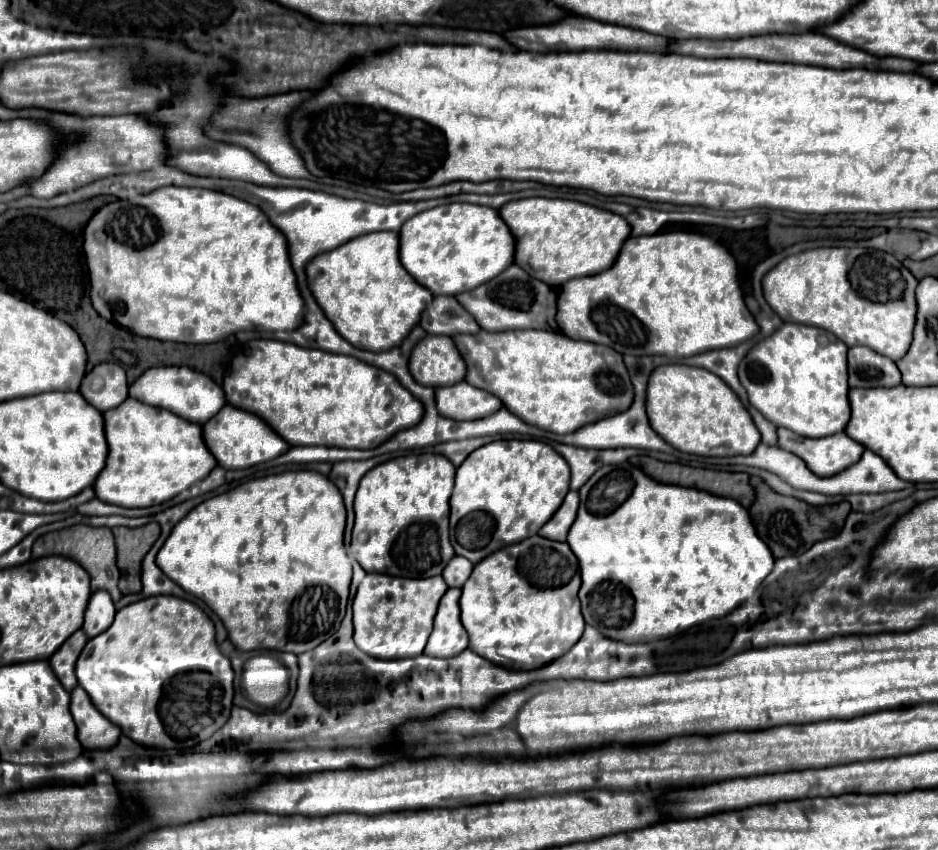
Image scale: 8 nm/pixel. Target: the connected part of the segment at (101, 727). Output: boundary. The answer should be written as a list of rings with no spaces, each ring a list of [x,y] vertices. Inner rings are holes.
[[[80,686],[72,690],[70,712],[78,728],[78,740],[86,750],[108,748],[106,740],[110,740],[110,746],[118,744],[120,730],[114,724],[106,722],[102,714],[98,714],[98,710],[94,708],[94,704],[90,702],[90,698],[84,694]]]

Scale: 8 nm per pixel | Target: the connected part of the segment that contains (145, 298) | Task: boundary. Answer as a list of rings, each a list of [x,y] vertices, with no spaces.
[[[166,186],[158,188],[158,192],[150,192],[144,196],[134,196],[130,200],[118,200],[104,208],[100,208],[92,220],[84,228],[84,254],[90,270],[90,300],[92,306],[100,316],[106,320],[128,328],[130,332],[146,338],[158,338],[158,340],[170,340],[170,342],[184,342],[184,344],[212,344],[220,342],[240,330],[294,330],[298,328],[298,320],[302,320],[302,294],[298,290],[296,274],[290,264],[290,252],[286,244],[286,236],[270,224],[268,216],[254,204],[248,204],[242,198],[222,194],[216,190],[200,190],[200,188],[178,188],[178,186]]]

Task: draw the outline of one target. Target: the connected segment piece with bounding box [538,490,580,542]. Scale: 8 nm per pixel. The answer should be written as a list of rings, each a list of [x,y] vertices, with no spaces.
[[[568,492],[564,504],[558,508],[558,512],[542,526],[542,530],[538,532],[540,536],[548,538],[548,540],[556,540],[556,542],[566,542],[566,536],[568,536],[568,530],[570,526],[574,524],[576,520],[576,514],[578,514],[578,504],[580,504],[580,498],[578,498],[578,492]]]

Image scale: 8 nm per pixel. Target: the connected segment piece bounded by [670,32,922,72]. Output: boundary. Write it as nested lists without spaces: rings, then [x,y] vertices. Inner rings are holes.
[[[808,32],[808,34],[774,34],[774,36],[748,36],[742,40],[672,40],[670,52],[676,54],[692,54],[700,58],[758,58],[758,60],[770,60],[770,62],[792,62],[792,64],[812,64],[812,66],[824,66],[824,68],[868,68],[868,70],[894,70],[894,72],[914,72],[922,66],[922,62],[912,62],[906,58],[896,56],[872,56],[868,52],[850,48],[848,44],[842,44],[830,36]]]

